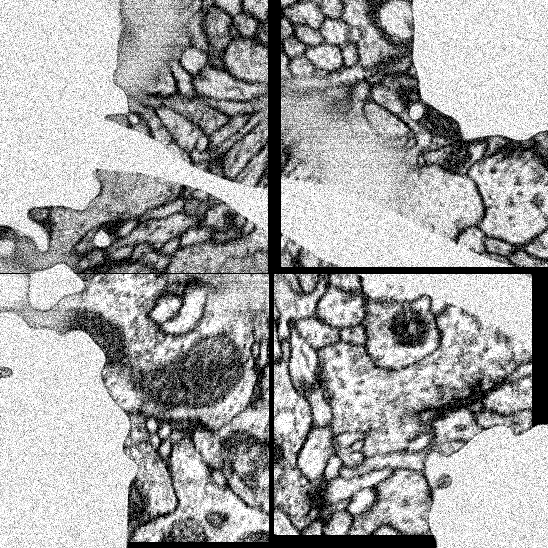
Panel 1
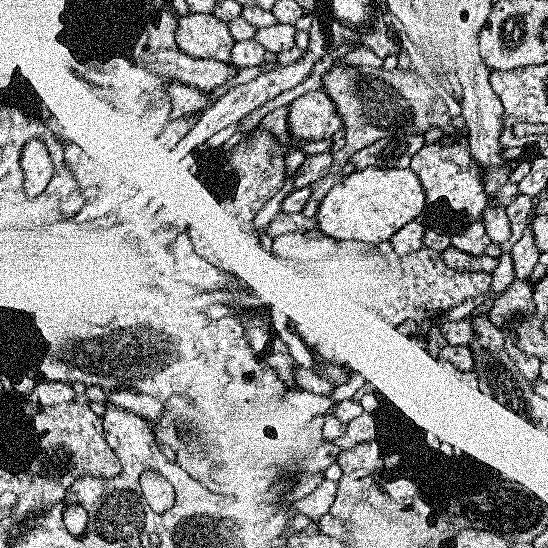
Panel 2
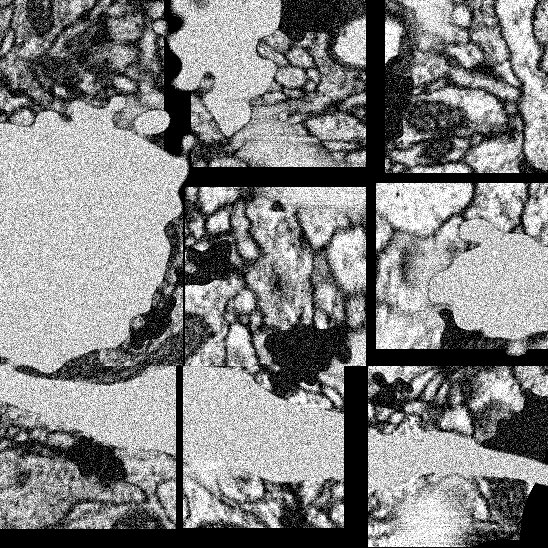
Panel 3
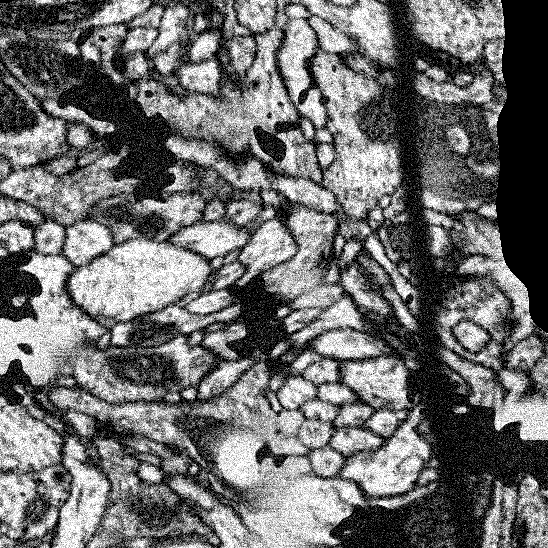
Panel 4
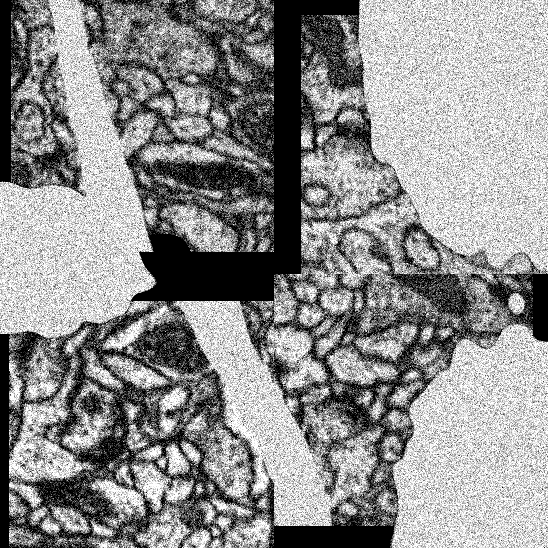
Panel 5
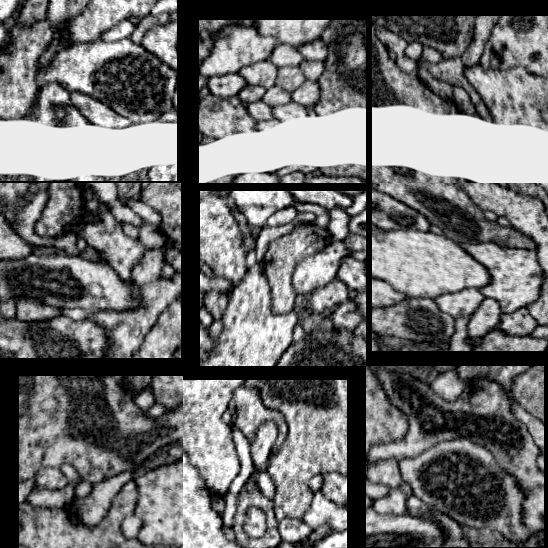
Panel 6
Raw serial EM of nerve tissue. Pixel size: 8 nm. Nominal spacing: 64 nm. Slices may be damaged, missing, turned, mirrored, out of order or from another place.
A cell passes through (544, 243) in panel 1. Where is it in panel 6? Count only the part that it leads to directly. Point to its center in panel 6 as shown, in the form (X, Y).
(519, 324)

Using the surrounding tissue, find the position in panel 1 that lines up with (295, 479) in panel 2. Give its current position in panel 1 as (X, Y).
(320, 508)

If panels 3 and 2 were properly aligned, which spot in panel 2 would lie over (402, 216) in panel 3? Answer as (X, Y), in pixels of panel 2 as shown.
(359, 230)

